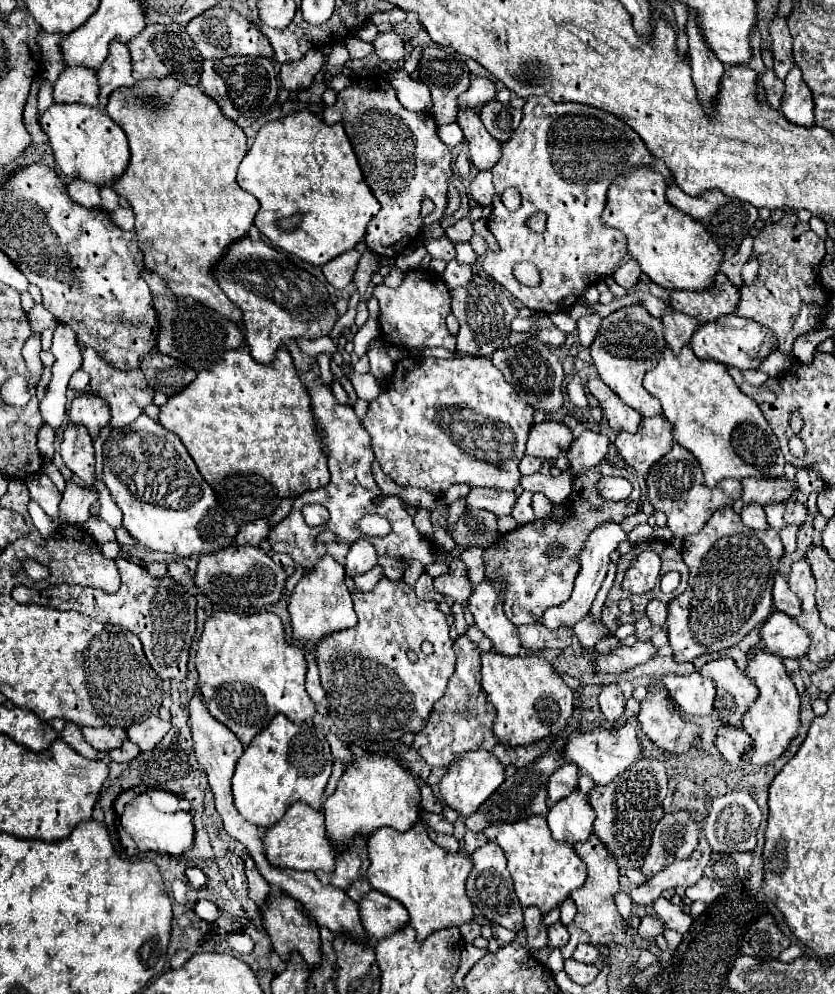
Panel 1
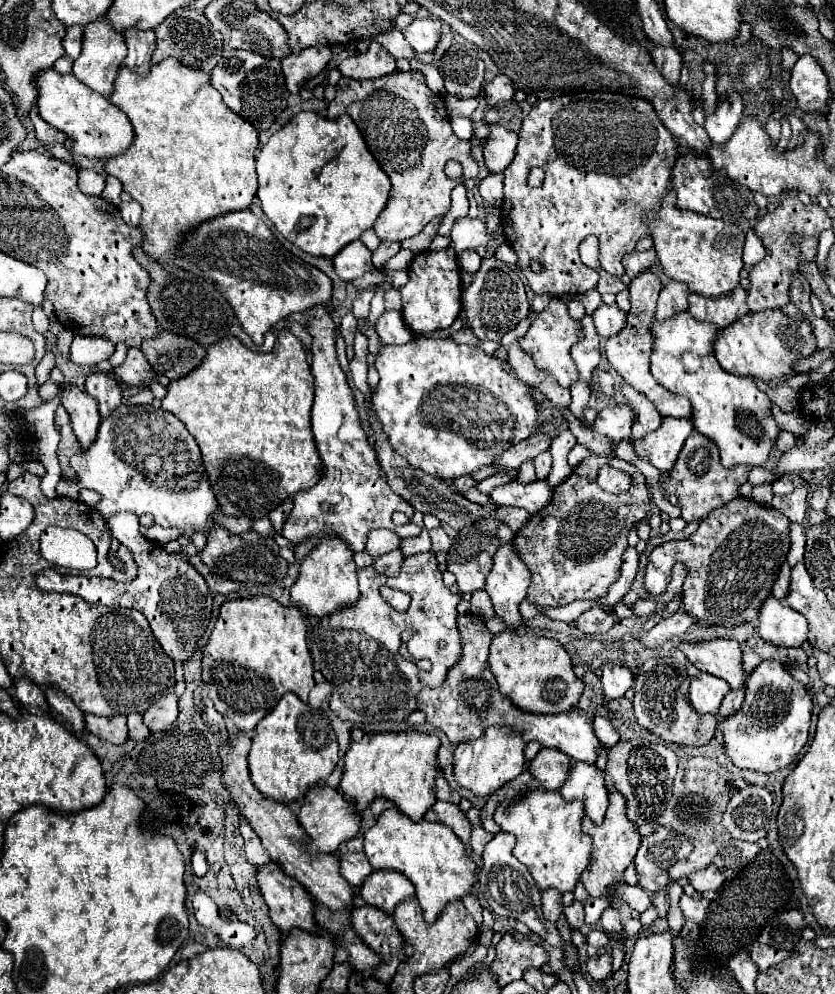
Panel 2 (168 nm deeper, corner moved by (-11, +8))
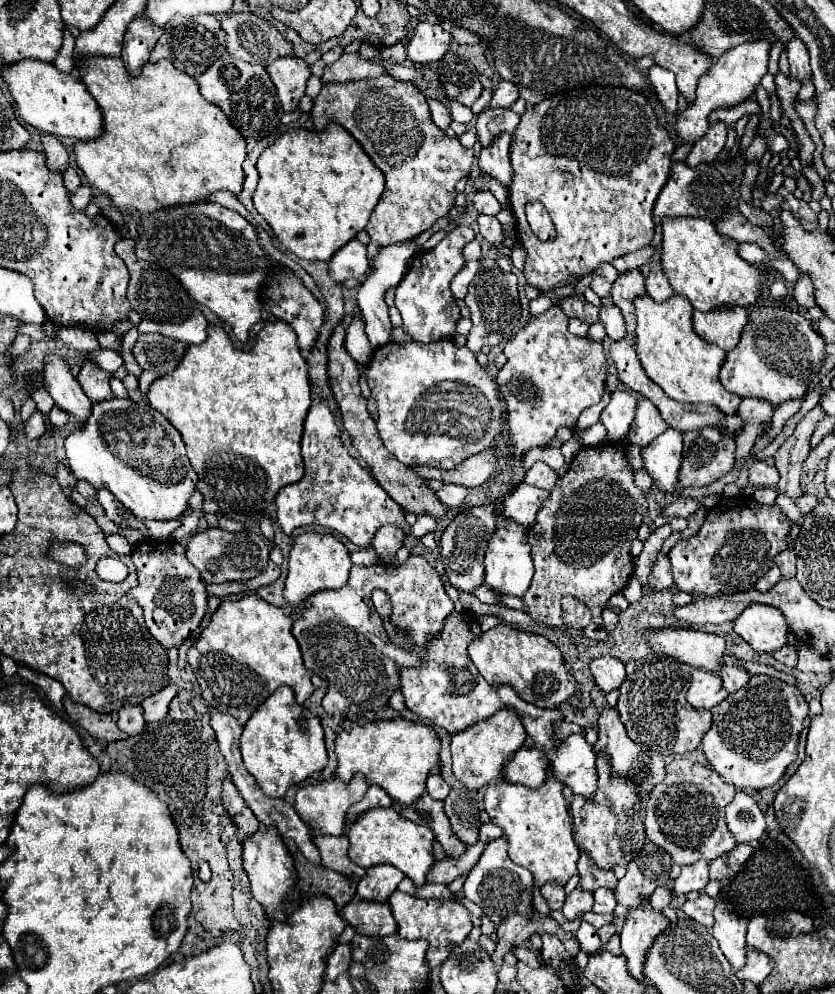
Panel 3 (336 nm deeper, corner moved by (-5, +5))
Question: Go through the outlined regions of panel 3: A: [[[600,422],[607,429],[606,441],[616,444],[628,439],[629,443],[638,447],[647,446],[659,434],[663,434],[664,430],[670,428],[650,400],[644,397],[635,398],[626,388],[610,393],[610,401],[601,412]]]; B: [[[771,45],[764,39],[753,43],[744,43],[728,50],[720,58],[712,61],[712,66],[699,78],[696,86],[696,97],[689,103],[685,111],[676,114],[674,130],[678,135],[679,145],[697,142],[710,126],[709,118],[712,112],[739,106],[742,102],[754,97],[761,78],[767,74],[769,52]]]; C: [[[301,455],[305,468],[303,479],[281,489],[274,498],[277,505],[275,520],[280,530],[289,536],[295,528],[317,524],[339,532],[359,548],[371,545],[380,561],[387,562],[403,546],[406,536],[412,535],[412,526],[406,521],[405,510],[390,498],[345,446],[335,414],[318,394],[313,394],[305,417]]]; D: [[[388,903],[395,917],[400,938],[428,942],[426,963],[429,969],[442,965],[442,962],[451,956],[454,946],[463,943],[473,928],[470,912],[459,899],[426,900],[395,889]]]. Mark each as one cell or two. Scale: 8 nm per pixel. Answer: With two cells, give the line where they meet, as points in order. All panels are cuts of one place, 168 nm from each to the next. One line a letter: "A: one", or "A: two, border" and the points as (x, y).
A: two, border (639, 398), (635, 406), (632, 426), (627, 433), (628, 438)
B: one
C: two, border (405, 536), (398, 527), (392, 524), (384, 524), (372, 535), (370, 544)
D: one

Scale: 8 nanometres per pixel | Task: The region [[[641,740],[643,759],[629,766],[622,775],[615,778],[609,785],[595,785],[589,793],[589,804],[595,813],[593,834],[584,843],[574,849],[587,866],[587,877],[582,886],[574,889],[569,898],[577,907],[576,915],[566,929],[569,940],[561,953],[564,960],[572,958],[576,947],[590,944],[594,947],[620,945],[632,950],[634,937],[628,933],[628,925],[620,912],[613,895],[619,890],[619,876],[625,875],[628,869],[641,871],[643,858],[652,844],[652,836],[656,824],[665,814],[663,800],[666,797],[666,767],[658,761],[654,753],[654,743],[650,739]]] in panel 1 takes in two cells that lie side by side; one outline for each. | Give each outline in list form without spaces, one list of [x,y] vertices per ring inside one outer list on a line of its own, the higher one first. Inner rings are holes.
[[[650,739],[641,740],[643,759],[629,766],[622,775],[609,785],[595,785],[589,793],[589,804],[595,813],[593,835],[608,849],[619,867],[619,873],[625,875],[628,869],[641,871],[643,858],[652,844],[656,824],[665,814],[663,800],[666,797],[666,767],[658,761],[654,753],[654,743]]]
[[[593,834],[586,842],[576,844],[574,849],[587,866],[587,877],[583,885],[574,889],[569,896],[574,900],[577,912],[574,919],[566,926],[569,940],[564,947],[561,947],[562,957],[564,960],[572,958],[576,947],[580,944],[590,944],[594,947],[605,945],[609,949],[613,945],[620,945],[632,950],[634,937],[628,933],[627,921],[618,912],[617,904],[613,899],[613,895],[619,890],[618,879],[621,874],[616,860]]]

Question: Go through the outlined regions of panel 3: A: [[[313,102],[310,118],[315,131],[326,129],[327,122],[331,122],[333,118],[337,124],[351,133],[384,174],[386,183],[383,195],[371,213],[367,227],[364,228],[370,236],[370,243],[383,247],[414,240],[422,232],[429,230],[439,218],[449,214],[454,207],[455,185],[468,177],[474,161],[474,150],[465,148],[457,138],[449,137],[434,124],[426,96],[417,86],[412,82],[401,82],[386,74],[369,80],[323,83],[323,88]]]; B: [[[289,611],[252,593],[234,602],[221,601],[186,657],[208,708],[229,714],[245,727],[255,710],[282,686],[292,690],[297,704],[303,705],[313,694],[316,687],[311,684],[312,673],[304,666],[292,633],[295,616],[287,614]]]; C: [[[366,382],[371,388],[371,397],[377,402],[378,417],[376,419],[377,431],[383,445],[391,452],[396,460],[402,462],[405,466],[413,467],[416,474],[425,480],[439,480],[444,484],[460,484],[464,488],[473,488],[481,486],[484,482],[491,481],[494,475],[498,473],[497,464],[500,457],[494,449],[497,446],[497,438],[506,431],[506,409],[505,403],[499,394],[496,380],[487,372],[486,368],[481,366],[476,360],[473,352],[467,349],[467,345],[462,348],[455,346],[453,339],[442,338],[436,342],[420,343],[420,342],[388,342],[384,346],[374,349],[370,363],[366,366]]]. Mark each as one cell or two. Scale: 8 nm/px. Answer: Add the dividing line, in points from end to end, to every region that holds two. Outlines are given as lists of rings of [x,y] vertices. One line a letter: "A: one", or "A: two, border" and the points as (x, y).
A: one
B: one
C: two, border (493, 449), (474, 453), (452, 469), (427, 465), (413, 467)

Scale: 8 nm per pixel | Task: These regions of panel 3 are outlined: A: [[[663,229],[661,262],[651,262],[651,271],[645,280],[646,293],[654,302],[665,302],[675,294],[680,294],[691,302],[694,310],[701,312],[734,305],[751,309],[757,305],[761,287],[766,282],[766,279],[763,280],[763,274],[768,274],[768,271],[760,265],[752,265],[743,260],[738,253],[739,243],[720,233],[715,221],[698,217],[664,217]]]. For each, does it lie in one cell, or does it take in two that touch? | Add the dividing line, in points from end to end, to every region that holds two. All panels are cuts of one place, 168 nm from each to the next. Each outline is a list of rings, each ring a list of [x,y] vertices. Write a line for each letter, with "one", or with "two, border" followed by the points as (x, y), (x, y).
A: two, border (660, 263), (659, 265), (666, 280), (676, 293)

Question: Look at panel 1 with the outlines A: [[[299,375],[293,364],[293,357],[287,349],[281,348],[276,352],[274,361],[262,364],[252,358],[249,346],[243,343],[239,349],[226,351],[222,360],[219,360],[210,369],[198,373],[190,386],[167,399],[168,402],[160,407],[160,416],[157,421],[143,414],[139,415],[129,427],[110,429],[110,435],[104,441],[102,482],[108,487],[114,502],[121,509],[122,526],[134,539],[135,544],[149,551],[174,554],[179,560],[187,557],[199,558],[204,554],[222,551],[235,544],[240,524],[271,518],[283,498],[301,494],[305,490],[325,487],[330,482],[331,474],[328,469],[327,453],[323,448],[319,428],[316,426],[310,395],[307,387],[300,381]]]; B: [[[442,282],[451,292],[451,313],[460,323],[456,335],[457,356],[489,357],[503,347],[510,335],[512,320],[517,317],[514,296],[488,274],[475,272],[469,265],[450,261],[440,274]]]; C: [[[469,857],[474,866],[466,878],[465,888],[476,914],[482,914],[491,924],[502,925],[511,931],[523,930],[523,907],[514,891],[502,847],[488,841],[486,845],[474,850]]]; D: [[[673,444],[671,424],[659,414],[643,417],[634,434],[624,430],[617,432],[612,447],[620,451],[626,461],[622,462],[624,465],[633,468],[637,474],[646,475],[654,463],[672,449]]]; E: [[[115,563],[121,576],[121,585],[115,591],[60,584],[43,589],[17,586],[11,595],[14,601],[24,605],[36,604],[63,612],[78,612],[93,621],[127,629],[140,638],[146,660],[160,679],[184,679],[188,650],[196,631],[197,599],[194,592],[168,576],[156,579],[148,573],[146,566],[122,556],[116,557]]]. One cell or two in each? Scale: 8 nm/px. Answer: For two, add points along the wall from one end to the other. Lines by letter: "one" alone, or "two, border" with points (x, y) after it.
A: two, border (156, 421), (179, 438), (197, 470), (214, 491), (217, 502), (240, 523)
B: two, border (474, 270), (464, 286), (455, 288), (451, 292)
C: one
D: one
E: one

